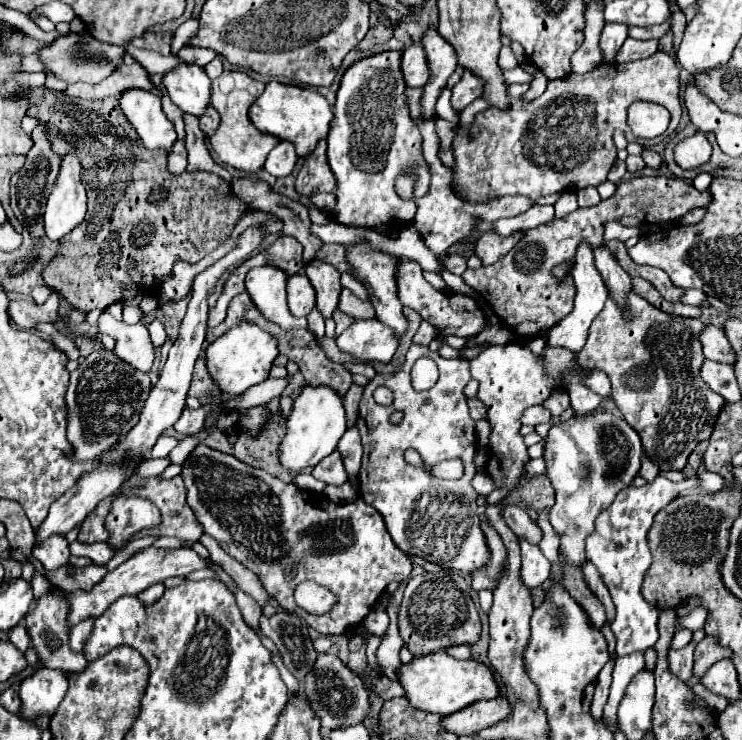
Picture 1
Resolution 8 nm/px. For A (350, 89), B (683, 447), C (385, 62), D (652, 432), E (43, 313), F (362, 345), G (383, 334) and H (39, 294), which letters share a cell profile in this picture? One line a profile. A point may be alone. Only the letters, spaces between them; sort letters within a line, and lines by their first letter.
A C
B D
E
F G
H

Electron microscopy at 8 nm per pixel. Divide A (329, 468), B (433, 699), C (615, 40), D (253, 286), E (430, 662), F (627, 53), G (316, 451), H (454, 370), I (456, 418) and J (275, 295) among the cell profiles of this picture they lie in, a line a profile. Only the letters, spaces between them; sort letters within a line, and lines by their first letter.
A
B E
C
D J
F
G
H I

